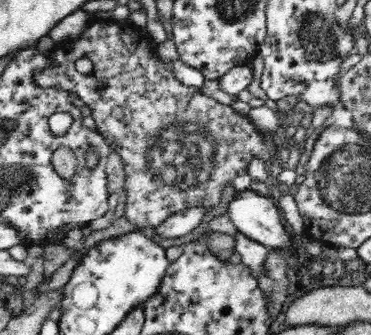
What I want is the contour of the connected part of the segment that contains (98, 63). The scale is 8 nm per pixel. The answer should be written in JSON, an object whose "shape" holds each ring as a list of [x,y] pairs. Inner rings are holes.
{"shape":[[[91,18],[88,26],[78,38],[74,40],[62,40],[62,42],[55,42],[52,52],[49,56],[49,65],[44,70],[36,71],[32,75],[32,84],[38,88],[60,88],[68,93],[76,94],[80,100],[83,100],[85,104],[92,110],[91,116],[95,120],[95,131],[105,140],[105,143],[112,148],[113,152],[118,154],[123,162],[125,170],[125,188],[126,188],[126,202],[124,202],[124,219],[131,223],[139,231],[147,232],[150,228],[156,228],[160,226],[164,220],[172,217],[174,214],[190,208],[200,209],[212,209],[217,207],[222,200],[222,192],[226,190],[226,186],[230,182],[234,182],[236,176],[240,176],[242,172],[248,171],[252,160],[259,160],[263,162],[266,167],[270,166],[270,162],[276,158],[276,138],[272,135],[266,135],[249,115],[244,116],[240,112],[236,112],[232,105],[222,104],[210,96],[206,96],[202,92],[201,87],[190,86],[184,84],[175,75],[175,70],[172,69],[172,61],[162,60],[156,56],[156,48],[154,49],[154,42],[152,42],[150,32],[146,28],[140,28],[140,26],[134,26],[132,22],[127,21],[106,21],[93,20]],[[80,58],[89,58],[92,62],[93,68],[87,74],[82,74],[76,70],[76,62]]]}

